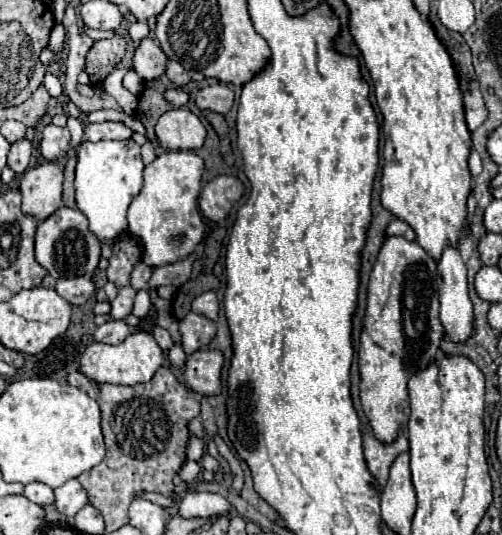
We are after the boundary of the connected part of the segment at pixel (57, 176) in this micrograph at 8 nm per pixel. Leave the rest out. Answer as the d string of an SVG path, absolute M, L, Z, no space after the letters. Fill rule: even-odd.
M43 162L31 168L21 178L21 210L33 216L37 222L49 218L57 208L61 208L61 186L63 186L63 166L59 162Z

